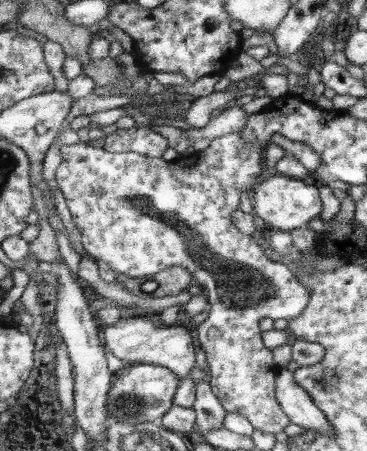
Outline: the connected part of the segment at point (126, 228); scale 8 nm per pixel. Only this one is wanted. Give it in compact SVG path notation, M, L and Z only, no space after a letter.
M237 132L232 135L221 136L211 140L209 146L204 150L193 153L192 155L185 156L179 160L166 161L162 157L150 157L143 156L138 152L109 152L103 147L93 147L88 145L87 142L79 142L77 144L65 145L60 148L62 154L62 162L56 171L56 180L59 185L59 189L65 197L65 202L70 210L72 219L81 231L81 244L83 244L83 250L89 253L95 261L101 260L103 263L107 263L113 271L116 273L124 274L132 279L150 277L151 275L157 275L161 271L169 270L169 267L183 267L191 273L194 278L195 284L201 288L206 288L207 296L210 302L207 319L200 324L193 326L196 343L200 345L200 348L205 351L207 358L207 364L211 371L211 382L209 383L213 394L219 398L223 409L226 412L235 412L245 416L251 422L251 425L255 430L261 430L268 432L269 434L276 435L278 432L283 432L287 427L291 418L284 413L281 409L279 398L276 396L276 377L280 373L280 367L275 365L273 361L273 348L269 348L265 344L264 336L261 336L261 320L271 318L274 321L278 318L283 320L291 320L297 318L308 304L311 302L311 289L305 287L299 279L297 274L289 268L285 263L277 262L268 256L261 244L253 238L251 235L247 236L247 233L237 230L236 226L233 226L233 211L237 211L239 206L239 196L241 196L241 188L245 186L251 186L257 176L261 174L263 170L263 156L261 156L261 148L257 144L249 144L249 140L245 140L244 133Z

